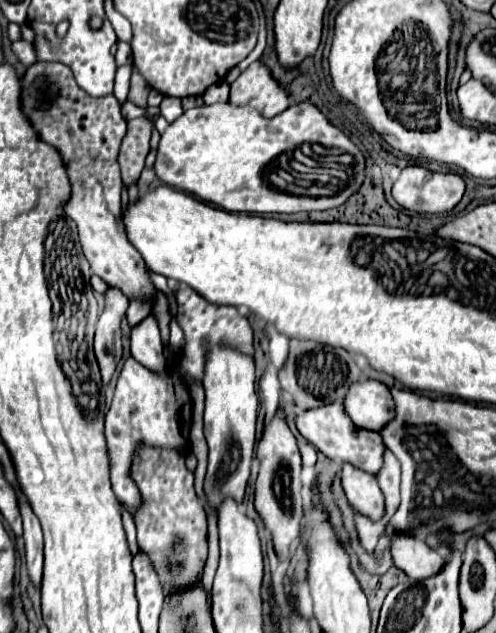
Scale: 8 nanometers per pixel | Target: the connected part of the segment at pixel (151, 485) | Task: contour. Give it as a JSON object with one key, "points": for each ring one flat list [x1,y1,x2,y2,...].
{"points":[[139,445,131,463,131,479,139,485,143,505,131,515,137,527,139,551,147,553,159,573,163,593,183,593,187,585,197,585,207,561,207,517,193,489,193,473,185,467,185,453]]}

